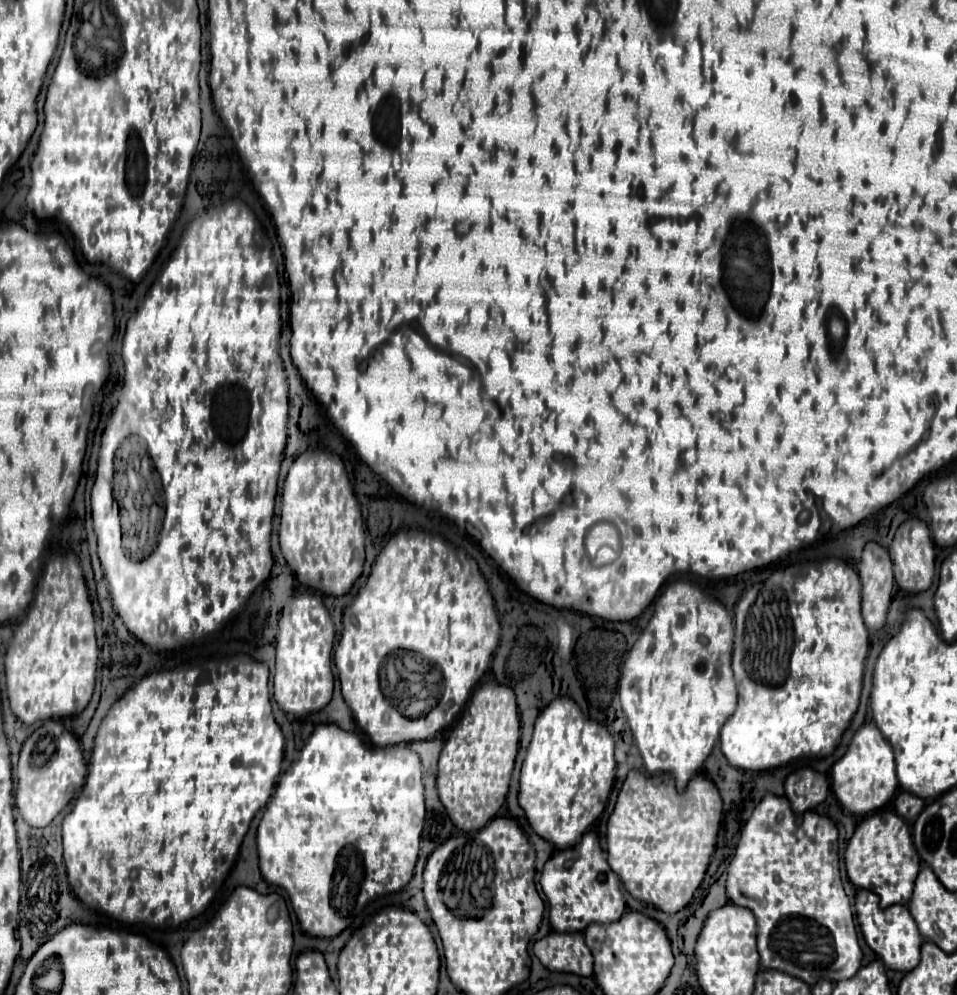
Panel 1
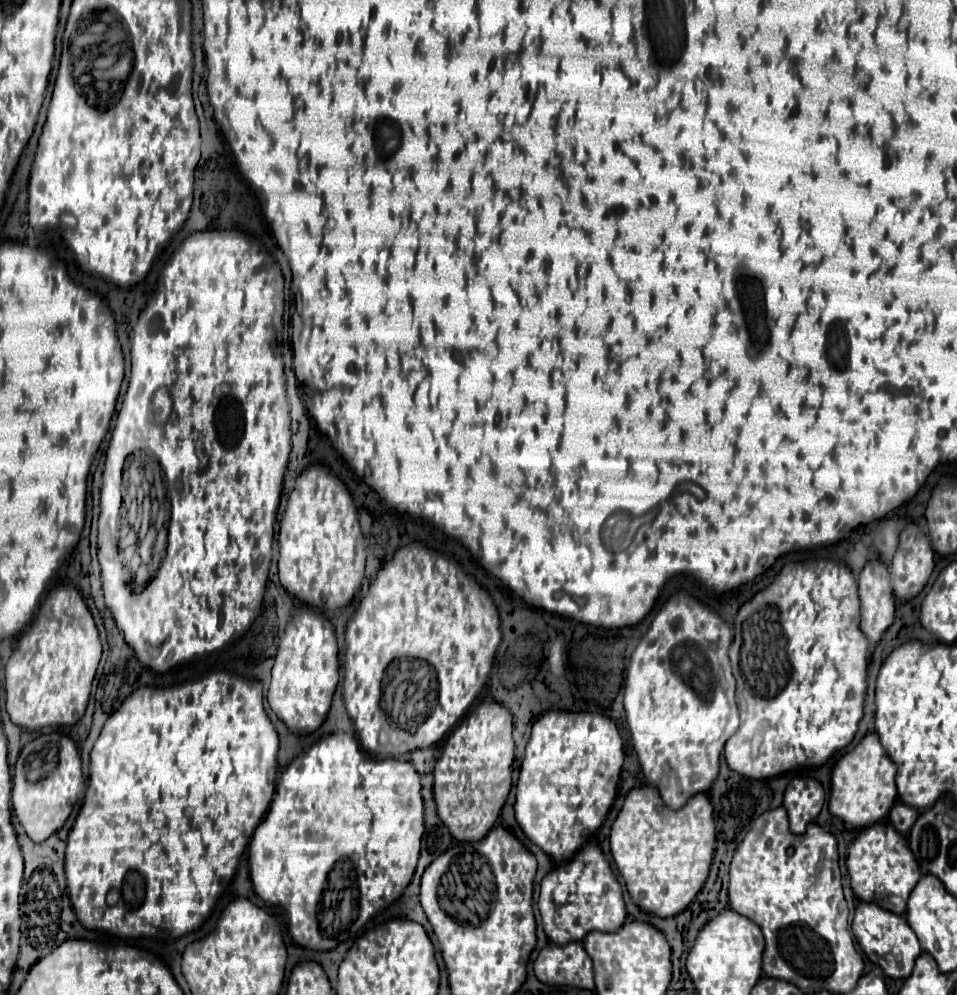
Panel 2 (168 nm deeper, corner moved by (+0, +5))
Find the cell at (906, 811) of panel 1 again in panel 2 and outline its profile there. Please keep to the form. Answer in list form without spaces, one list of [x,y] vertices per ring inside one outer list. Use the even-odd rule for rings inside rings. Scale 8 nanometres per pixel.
[[[896,802],[894,808],[890,810],[890,824],[894,824],[894,828],[898,832],[902,832],[904,836],[910,832],[916,818],[918,818],[918,810],[912,806],[906,806],[902,802]]]

